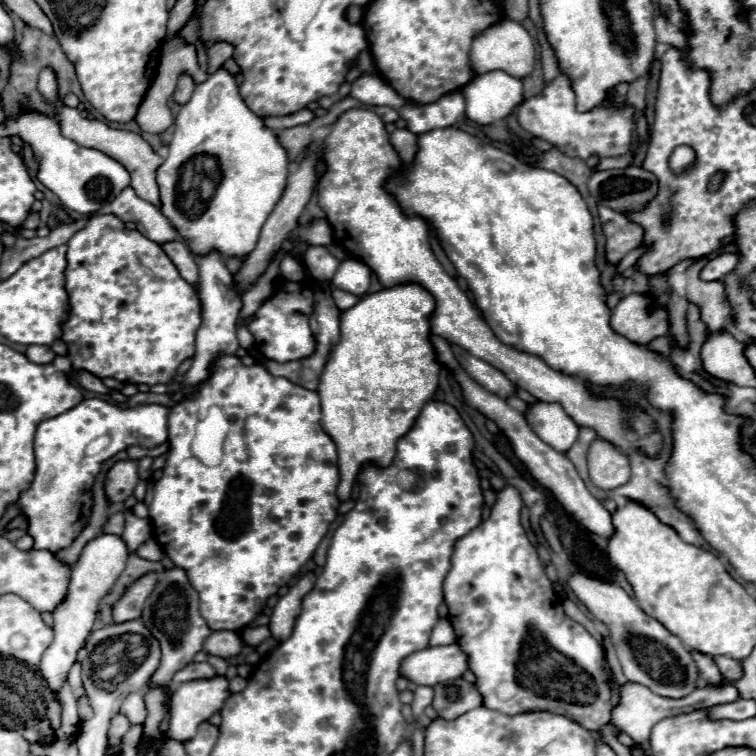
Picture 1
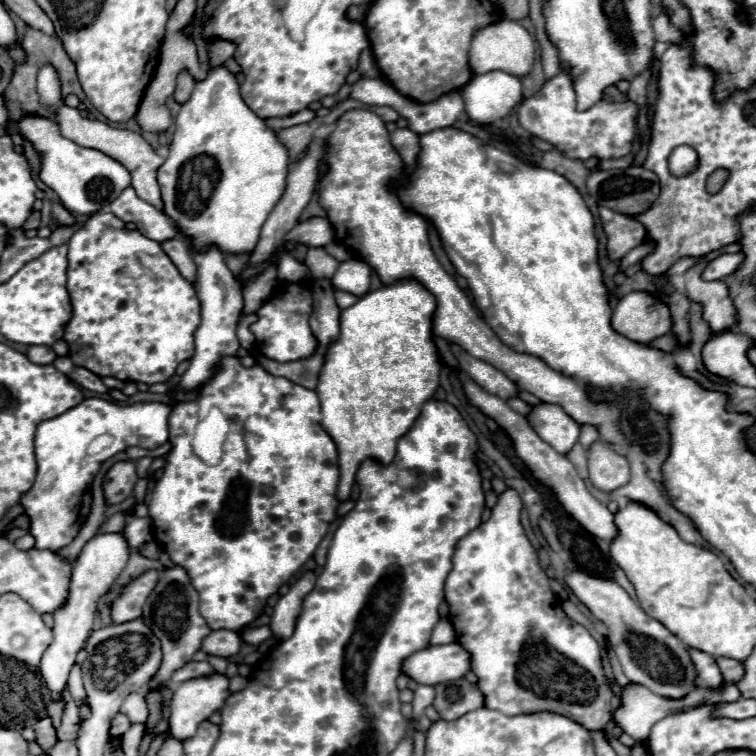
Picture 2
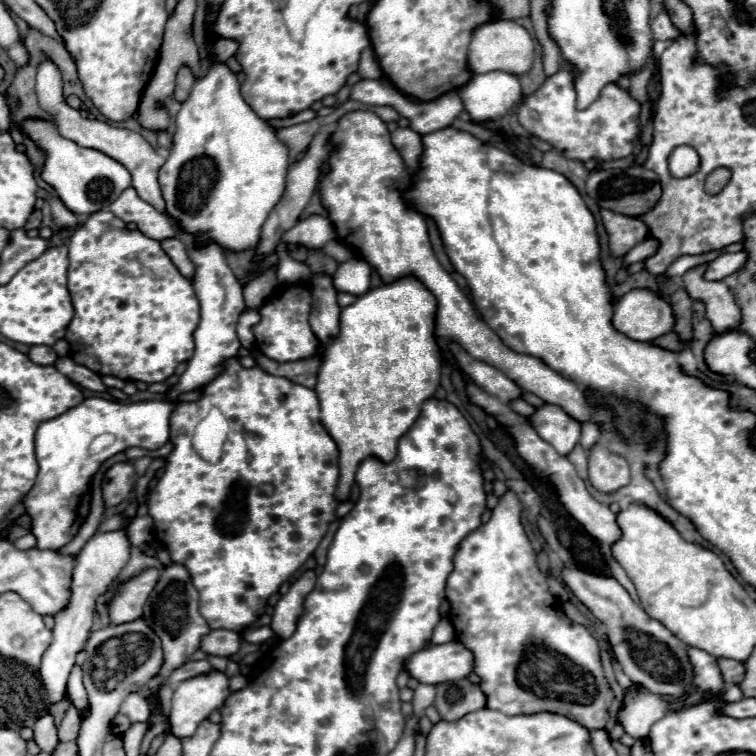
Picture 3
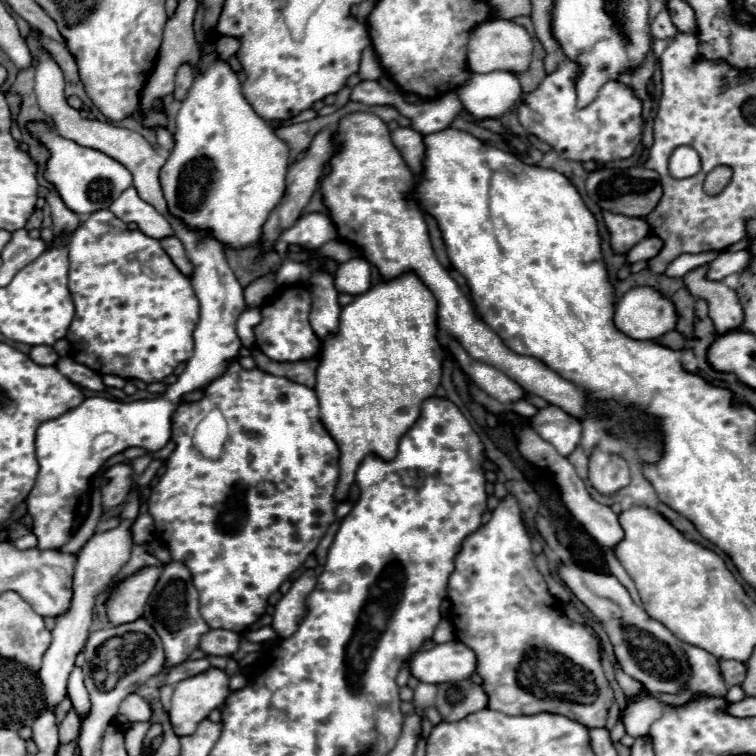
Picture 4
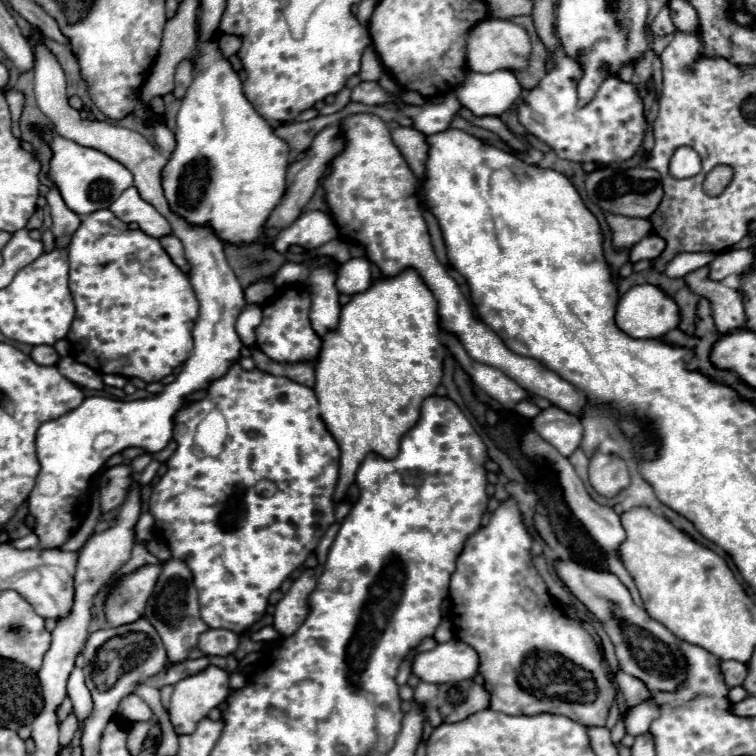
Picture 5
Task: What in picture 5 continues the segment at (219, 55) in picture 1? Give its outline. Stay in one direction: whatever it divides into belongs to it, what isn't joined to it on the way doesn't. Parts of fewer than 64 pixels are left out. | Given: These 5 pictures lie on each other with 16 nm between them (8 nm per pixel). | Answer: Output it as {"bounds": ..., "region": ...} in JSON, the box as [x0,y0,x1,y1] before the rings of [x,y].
{"bounds":[220,34,242,58],"region":[[[222,34],[220,36],[220,50],[222,50],[222,54],[226,58],[230,58],[232,54],[236,54],[238,48],[240,48],[240,44],[242,44],[240,36],[234,36],[234,34]]]}

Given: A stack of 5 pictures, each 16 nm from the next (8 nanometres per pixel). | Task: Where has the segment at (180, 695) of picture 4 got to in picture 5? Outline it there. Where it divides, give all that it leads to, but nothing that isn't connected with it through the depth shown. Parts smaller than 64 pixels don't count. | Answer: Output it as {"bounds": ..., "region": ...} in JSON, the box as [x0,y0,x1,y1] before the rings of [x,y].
{"bounds":[170,666,230,734],"region":[[[208,666],[204,668],[204,672],[198,672],[196,676],[186,676],[184,680],[180,680],[180,684],[174,686],[172,698],[170,698],[170,722],[174,724],[176,734],[190,734],[194,732],[196,724],[208,716],[208,712],[216,706],[220,706],[230,694],[228,688],[228,672],[218,668],[218,666]]]}

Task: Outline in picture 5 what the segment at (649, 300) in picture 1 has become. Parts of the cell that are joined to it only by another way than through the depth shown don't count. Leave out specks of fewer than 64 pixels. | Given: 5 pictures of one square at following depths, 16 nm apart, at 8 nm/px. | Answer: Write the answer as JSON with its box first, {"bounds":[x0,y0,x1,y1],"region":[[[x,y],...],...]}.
{"bounds":[616,284,680,338],"region":[[[640,284],[630,288],[618,302],[616,308],[616,324],[632,338],[660,338],[680,322],[680,310],[674,298],[670,298],[660,286]]]}

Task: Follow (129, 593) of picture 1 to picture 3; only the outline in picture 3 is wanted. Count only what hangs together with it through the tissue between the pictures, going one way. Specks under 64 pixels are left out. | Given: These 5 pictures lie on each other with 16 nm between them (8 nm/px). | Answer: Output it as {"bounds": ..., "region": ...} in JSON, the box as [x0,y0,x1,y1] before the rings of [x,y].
{"bounds":[108,568,160,624],"region":[[[146,568],[140,574],[128,578],[118,586],[114,598],[108,602],[108,616],[110,624],[124,624],[138,620],[142,616],[142,608],[156,586],[160,576],[158,568]]]}

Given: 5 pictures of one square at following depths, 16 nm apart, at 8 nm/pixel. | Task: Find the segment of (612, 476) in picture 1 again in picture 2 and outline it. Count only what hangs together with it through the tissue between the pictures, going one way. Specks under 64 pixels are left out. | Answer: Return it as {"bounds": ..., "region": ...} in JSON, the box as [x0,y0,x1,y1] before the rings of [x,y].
{"bounds":[588,442,630,492],"region":[[[602,442],[592,444],[588,452],[588,470],[590,482],[602,492],[612,492],[630,480],[628,460]]]}

